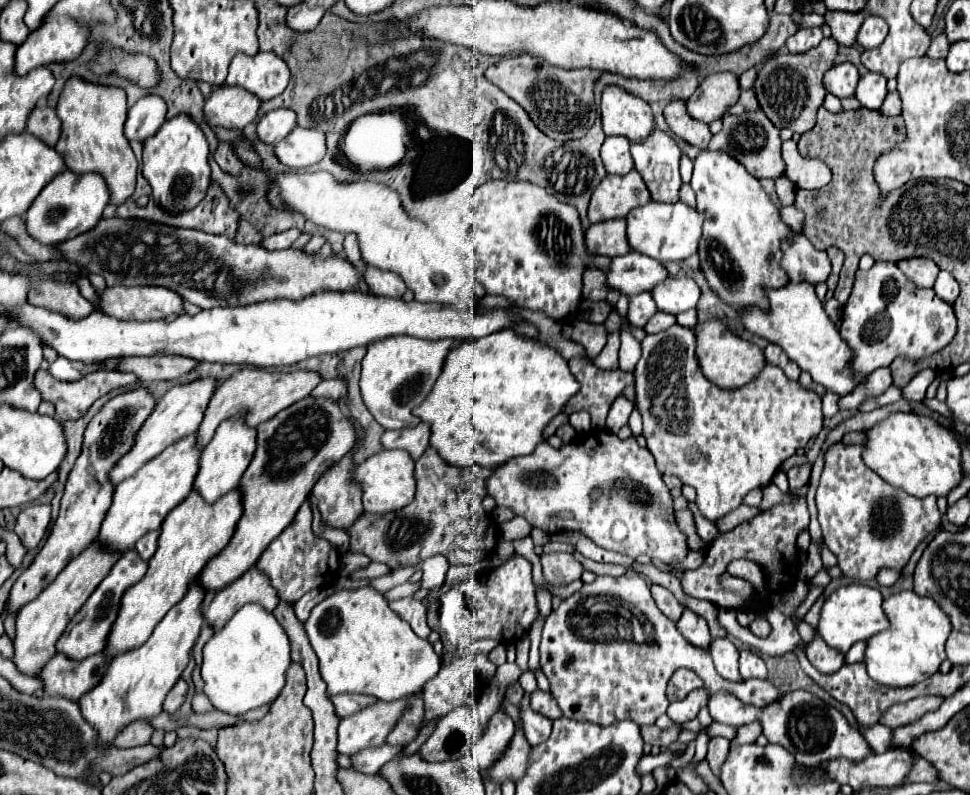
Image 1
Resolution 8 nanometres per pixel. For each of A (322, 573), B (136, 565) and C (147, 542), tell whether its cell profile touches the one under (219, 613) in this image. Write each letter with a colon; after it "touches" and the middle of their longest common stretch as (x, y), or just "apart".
A: touches (268, 579)
B: apart
C: apart

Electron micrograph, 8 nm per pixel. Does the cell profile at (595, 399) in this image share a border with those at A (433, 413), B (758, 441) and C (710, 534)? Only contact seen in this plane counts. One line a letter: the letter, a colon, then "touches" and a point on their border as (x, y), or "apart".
A: touches (576, 381)
B: touches (634, 377)
C: apart

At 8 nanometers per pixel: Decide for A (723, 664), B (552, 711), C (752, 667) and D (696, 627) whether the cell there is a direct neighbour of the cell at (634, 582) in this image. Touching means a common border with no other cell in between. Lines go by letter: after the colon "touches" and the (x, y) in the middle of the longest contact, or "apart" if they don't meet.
A: touches (718, 672)
B: touches (556, 703)
C: touches (754, 678)
D: touches (687, 639)

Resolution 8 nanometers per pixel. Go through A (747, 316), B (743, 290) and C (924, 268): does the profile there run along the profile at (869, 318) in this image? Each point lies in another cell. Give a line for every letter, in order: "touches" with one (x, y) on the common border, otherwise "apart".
A: touches (851, 354)
B: apart
C: touches (910, 279)

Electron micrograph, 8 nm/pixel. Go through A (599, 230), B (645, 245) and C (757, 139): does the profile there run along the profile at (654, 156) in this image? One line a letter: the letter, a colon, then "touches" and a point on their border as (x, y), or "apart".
A: apart
B: touches (664, 201)
C: apart

